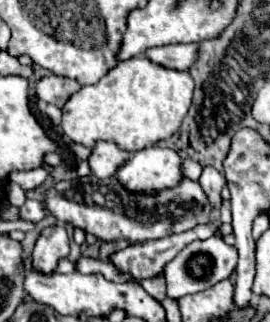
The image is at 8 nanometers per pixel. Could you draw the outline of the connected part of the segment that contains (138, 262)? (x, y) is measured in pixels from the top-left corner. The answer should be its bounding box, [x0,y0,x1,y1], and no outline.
[110,223,218,281]

